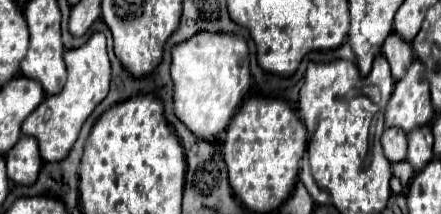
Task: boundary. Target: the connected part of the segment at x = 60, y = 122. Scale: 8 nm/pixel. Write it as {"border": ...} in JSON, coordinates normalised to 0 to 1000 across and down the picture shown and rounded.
{"border":[[[215,150],[202,178],[202,196],[188,206],[184,224],[152,234],[143,280],[152,308],[152,383],[147,383],[143,421],[125,449],[107,449],[93,477],[93,495],[48,589],[48,626],[84,654],[98,757],[138,757],[156,720],[188,570],[206,542],[215,495],[224,477],[234,477],[234,458],[247,430],[252,299],[247,299],[247,262],[243,262],[238,168],[229,150]]]}

